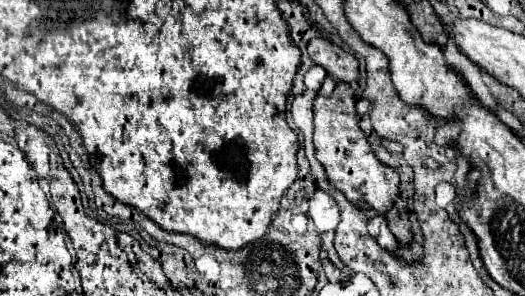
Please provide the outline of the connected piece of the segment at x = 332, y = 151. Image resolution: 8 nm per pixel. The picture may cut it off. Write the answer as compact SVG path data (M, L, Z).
M326 78L318 96L314 100L314 146L316 160L326 170L328 182L340 190L354 206L376 210L378 216L386 216L400 196L400 178L398 174L376 160L364 132L358 126L356 118L356 92L346 82L336 82Z

